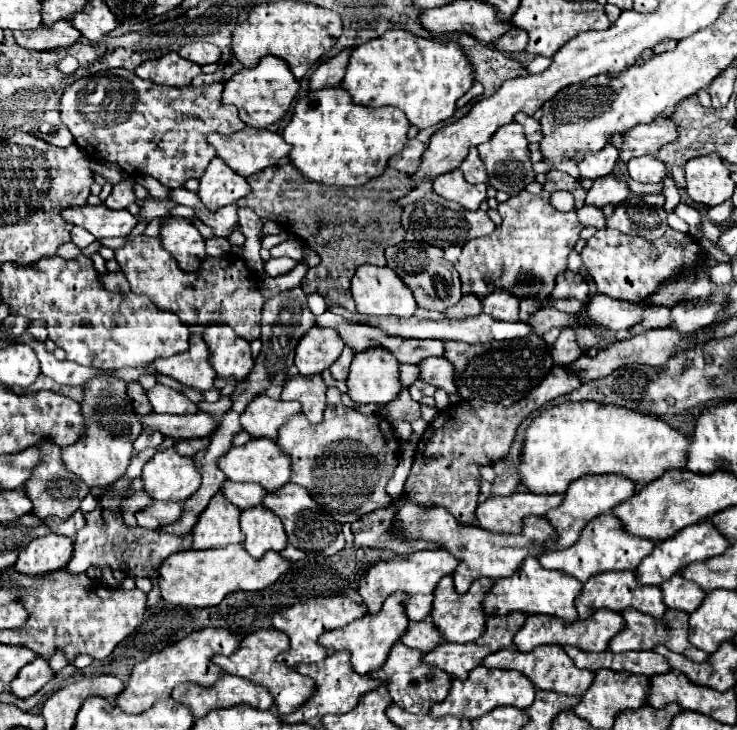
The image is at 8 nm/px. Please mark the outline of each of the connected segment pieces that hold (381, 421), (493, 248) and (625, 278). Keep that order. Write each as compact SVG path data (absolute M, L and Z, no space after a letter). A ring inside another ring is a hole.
M344 404L326 406L324 420L320 424L308 422L308 418L300 412L296 416L290 416L280 428L280 438L276 440L280 448L284 448L292 456L292 480L294 484L304 486L310 496L338 522L356 522L360 516L384 508L392 504L392 498L386 492L386 484L392 478L394 468L398 466L398 440L394 438L392 426L386 418L376 414L360 414L354 408L348 408Z
M550 170L546 174L546 184L540 194L530 194L520 190L510 196L506 202L498 204L502 226L496 228L490 236L468 240L462 248L462 256L454 262L454 268L462 280L464 294L476 294L484 298L494 290L516 290L518 294L534 294L546 300L554 290L554 280L560 272L566 272L566 258L574 250L580 230L584 228L576 212L558 212L548 204L548 198L556 190L568 190L574 194L576 208L584 206L586 190L576 178L566 172Z
M600 230L596 232L586 248L582 250L582 260L592 276L592 280L598 286L598 292L610 296L610 298L620 298L620 300L644 300L650 294L658 290L658 286L666 280L670 280L676 274L686 274L698 268L698 260L702 256L700 244L690 236L682 234L676 230L668 230L666 238L648 242L638 236L628 236L618 230ZM652 246L658 248L658 256L652 256Z

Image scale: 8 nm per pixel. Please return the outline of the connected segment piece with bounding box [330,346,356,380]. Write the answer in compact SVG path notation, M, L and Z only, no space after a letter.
M344 346L340 358L338 358L338 360L332 364L332 368L330 368L330 372L332 372L332 376L334 376L336 380L346 380L348 372L350 372L350 362L352 362L354 354L356 354L356 352L352 352L352 348Z

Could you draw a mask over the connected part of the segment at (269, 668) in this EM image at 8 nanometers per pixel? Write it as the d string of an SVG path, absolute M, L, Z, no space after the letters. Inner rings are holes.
M256 630L252 634L248 634L246 638L242 638L238 650L232 654L232 656L214 656L212 662L216 666L220 666L222 672L226 674L232 674L232 676L240 676L240 678L246 678L250 680L252 684L258 684L258 686L264 686L272 698L274 698L274 704L278 708L280 714L288 714L292 710L296 710L300 704L304 704L304 700L308 700L312 696L312 680L308 676L302 676L298 674L294 668L288 668L286 664L278 664L276 662L276 656L288 648L288 636L280 630Z

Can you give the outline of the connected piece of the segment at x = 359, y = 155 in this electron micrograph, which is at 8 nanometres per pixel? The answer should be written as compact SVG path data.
M322 88L320 92L308 92L306 98L298 100L290 118L290 124L282 130L282 138L292 146L290 162L312 182L328 184L328 186L360 186L366 184L370 178L376 178L384 172L386 162L390 156L398 154L406 140L408 140L408 118L404 112L392 106L384 108L368 108L356 104L348 92L338 88Z

